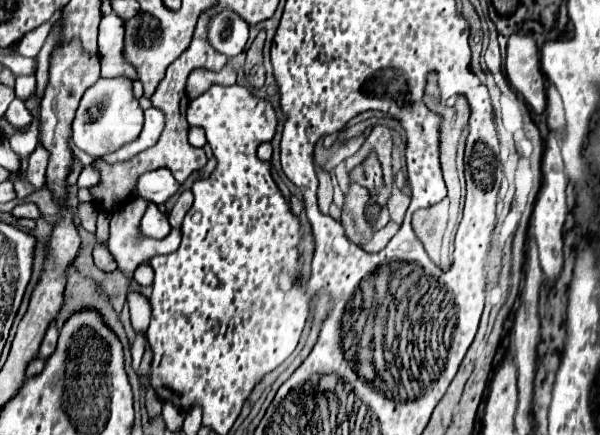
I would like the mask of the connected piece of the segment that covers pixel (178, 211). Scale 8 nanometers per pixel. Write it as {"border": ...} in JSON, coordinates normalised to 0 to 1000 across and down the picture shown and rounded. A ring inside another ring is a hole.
{"border":[[[308,437],[298,448],[298,460],[292,464],[292,474],[288,474],[285,492],[282,492],[282,510],[285,510],[285,520],[288,520],[288,524],[302,524],[305,501],[308,501],[312,483],[318,478],[322,460],[322,446],[317,437]]]}

